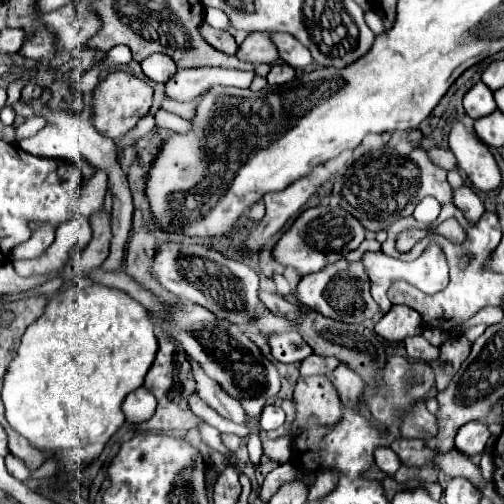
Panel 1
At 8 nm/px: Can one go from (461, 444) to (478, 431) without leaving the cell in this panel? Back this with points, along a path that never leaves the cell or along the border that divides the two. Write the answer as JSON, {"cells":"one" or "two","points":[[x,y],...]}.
{"cells":"one","points":[[466,433]]}

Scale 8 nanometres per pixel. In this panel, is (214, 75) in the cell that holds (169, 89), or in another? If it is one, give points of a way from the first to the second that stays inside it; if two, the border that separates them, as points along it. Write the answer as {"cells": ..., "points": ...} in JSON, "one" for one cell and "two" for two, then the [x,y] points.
{"cells":"one","points":[[206,79]]}

